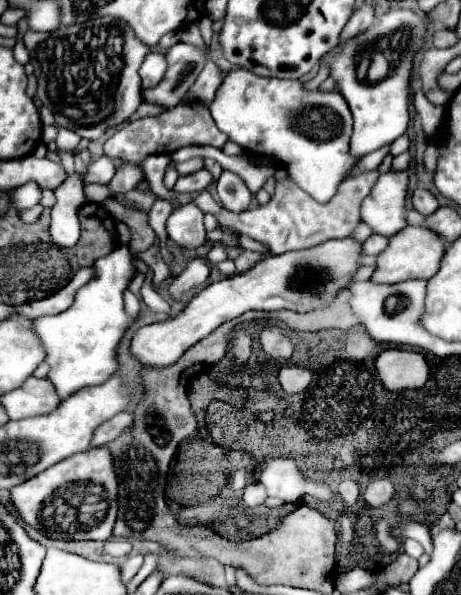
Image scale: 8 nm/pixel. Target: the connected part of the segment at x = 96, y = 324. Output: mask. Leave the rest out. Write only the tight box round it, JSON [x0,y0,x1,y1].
[35,246,141,400]

